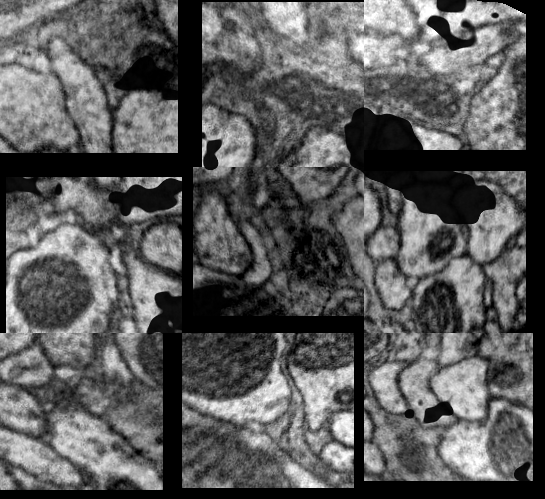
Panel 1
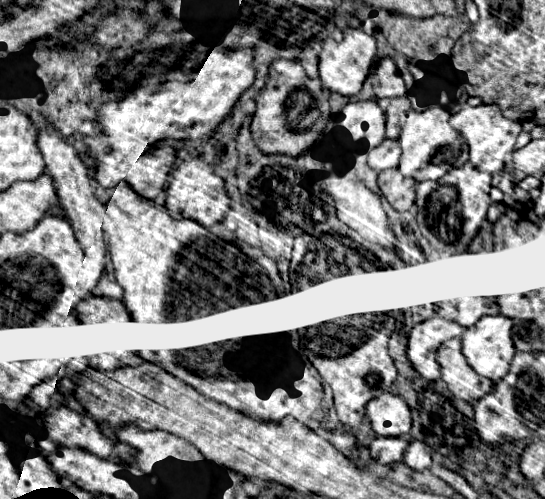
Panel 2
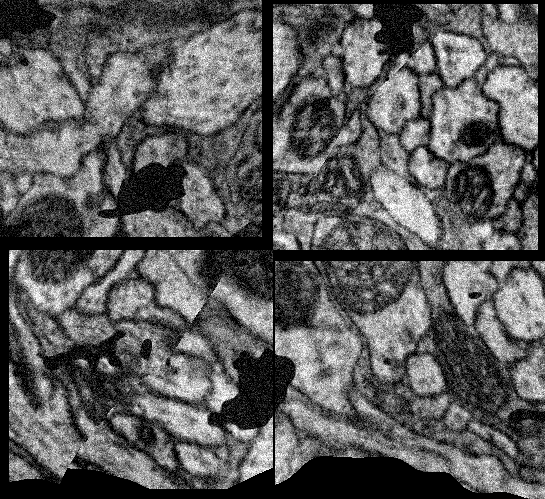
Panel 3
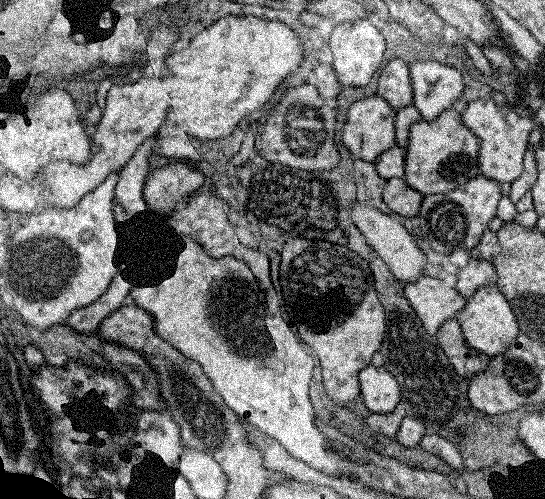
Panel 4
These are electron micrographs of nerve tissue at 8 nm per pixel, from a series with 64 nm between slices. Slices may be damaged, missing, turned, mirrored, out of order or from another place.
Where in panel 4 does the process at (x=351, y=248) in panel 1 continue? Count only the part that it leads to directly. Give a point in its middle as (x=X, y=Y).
(x=396, y=245)

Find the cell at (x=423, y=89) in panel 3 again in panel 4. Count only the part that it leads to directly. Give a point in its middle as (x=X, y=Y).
(x=408, y=116)

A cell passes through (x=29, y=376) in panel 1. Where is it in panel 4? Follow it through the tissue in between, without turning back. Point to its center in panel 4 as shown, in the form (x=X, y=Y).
(x=67, y=265)

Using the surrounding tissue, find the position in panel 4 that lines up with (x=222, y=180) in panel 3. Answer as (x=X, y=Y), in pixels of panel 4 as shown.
(x=227, y=184)

